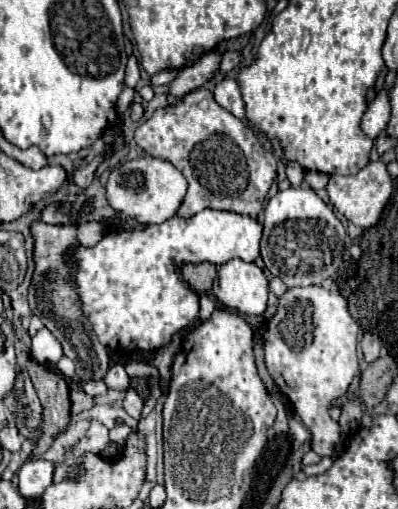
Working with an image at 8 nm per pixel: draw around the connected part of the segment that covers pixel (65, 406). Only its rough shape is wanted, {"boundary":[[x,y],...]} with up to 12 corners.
{"boundary":[[35,360],[27,372],[43,404],[43,454],[67,428],[71,400],[63,376]]}

